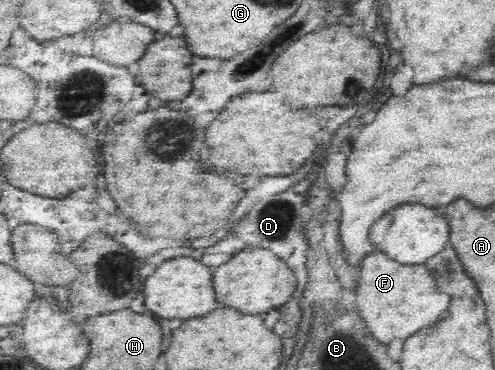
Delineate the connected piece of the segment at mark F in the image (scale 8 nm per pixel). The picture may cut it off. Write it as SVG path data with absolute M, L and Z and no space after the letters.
M372 251L362 258L356 286L356 306L374 338L390 344L396 338L408 338L424 326L438 322L442 312L450 306L450 296L440 294L436 282L425 263L402 265L380 251Z

